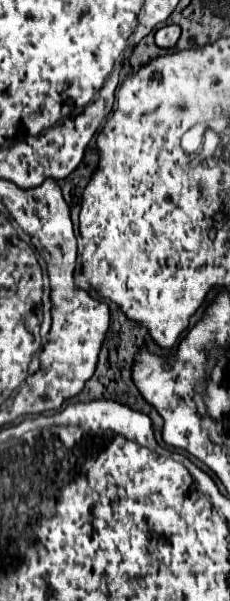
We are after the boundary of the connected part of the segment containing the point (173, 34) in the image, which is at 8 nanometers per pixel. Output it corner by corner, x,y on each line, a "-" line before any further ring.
168,24
168,26
162,26
158,32
156,32
156,44
160,48
172,48
176,46
180,38
180,28
176,24

